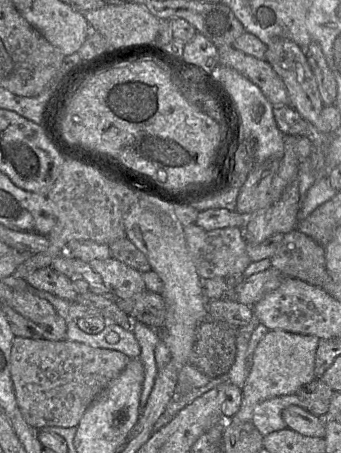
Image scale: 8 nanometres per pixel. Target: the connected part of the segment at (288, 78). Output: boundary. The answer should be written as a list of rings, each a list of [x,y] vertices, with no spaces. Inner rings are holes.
[[[273,38],[267,44],[264,60],[272,66],[283,80],[288,93],[289,105],[314,128],[324,108],[324,104],[304,50],[289,39]]]

